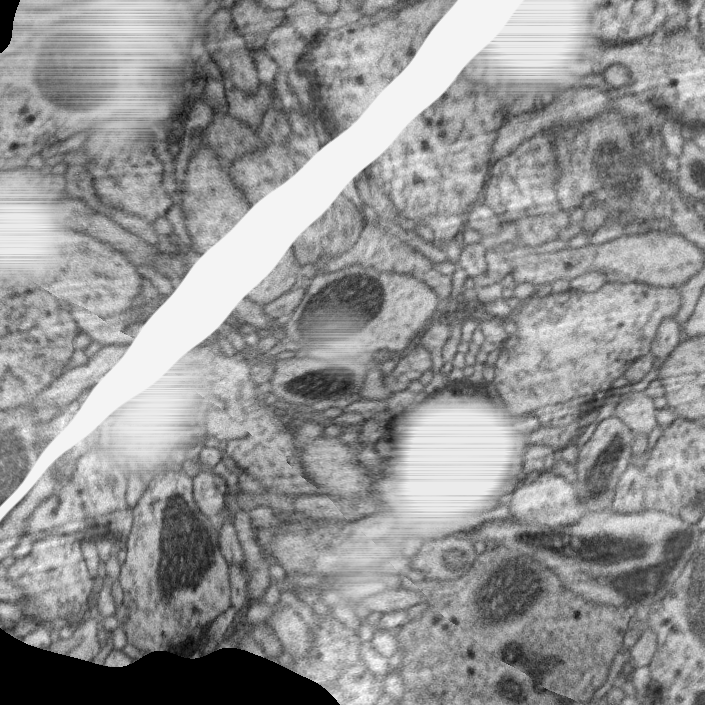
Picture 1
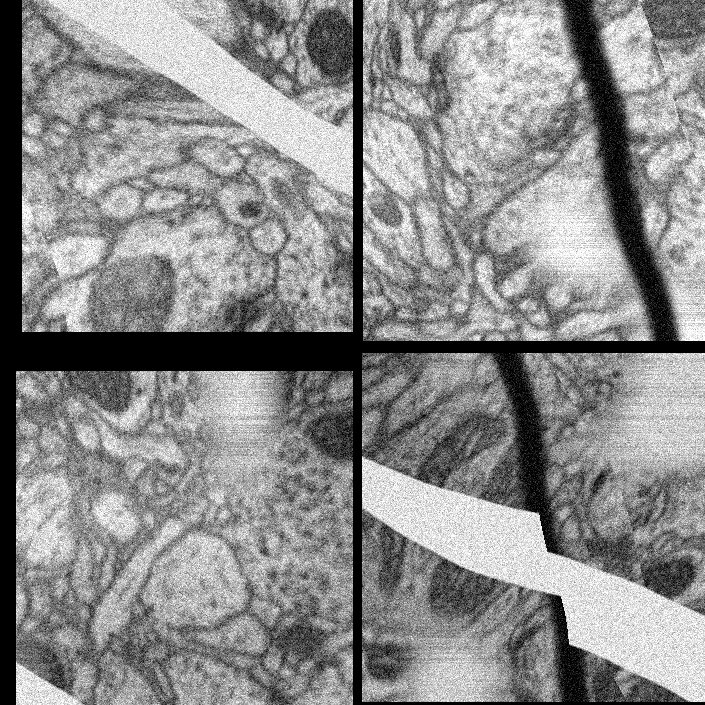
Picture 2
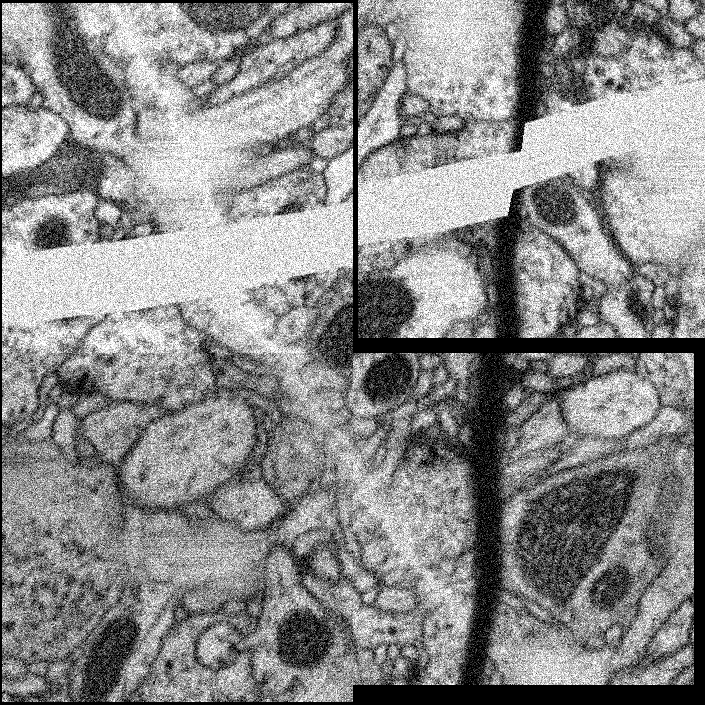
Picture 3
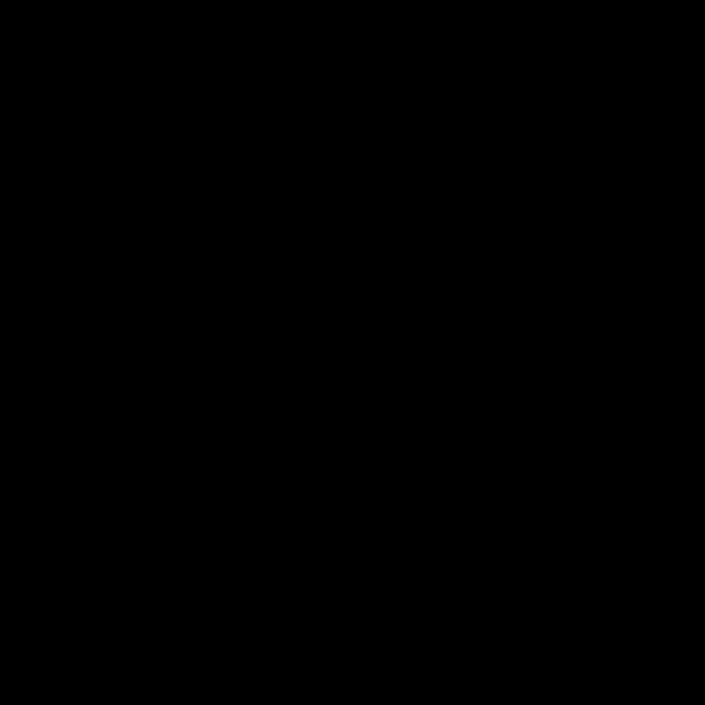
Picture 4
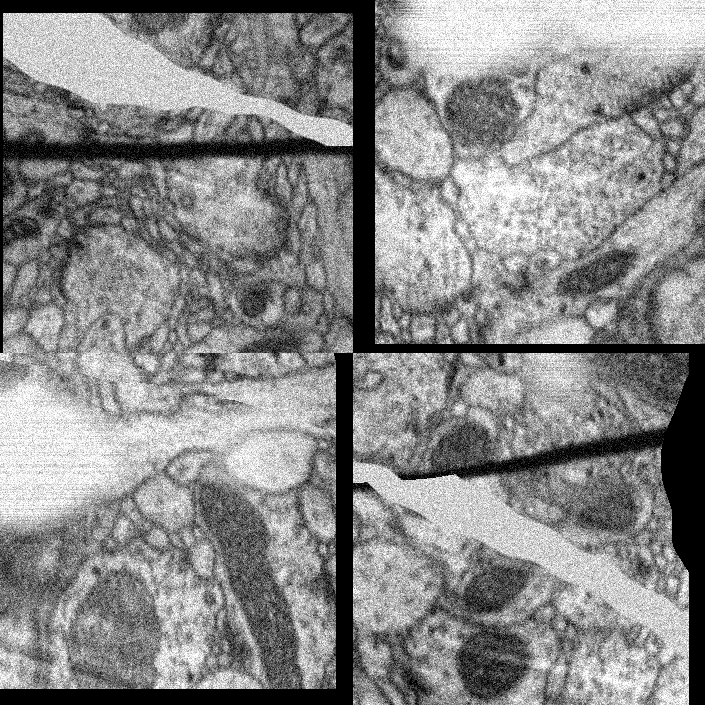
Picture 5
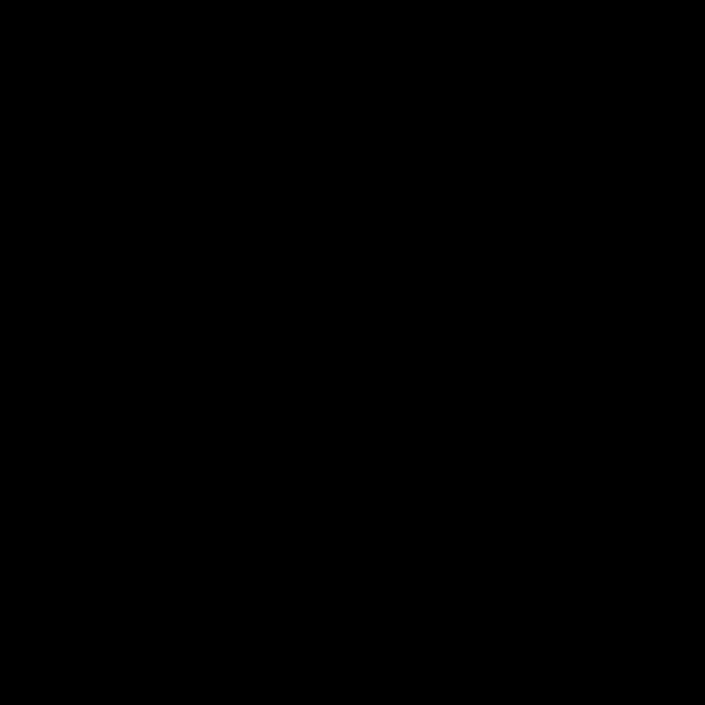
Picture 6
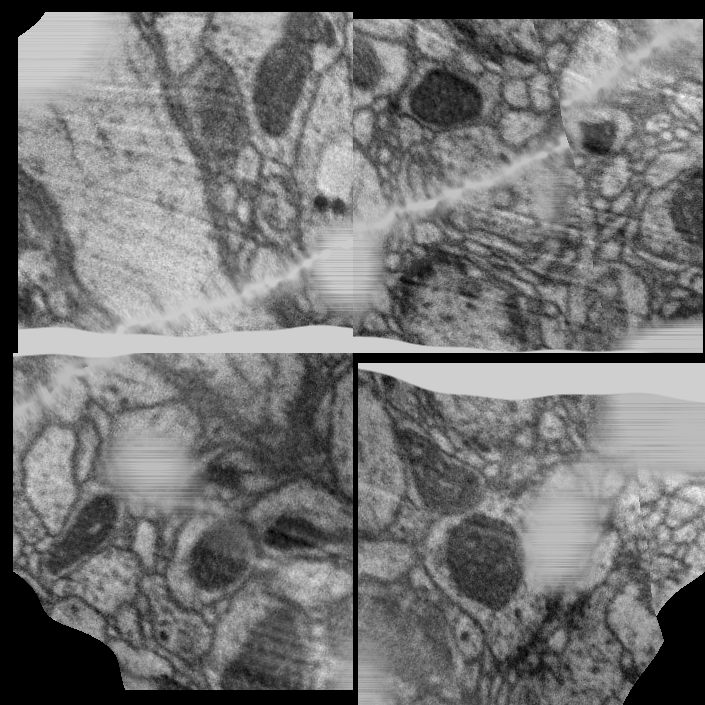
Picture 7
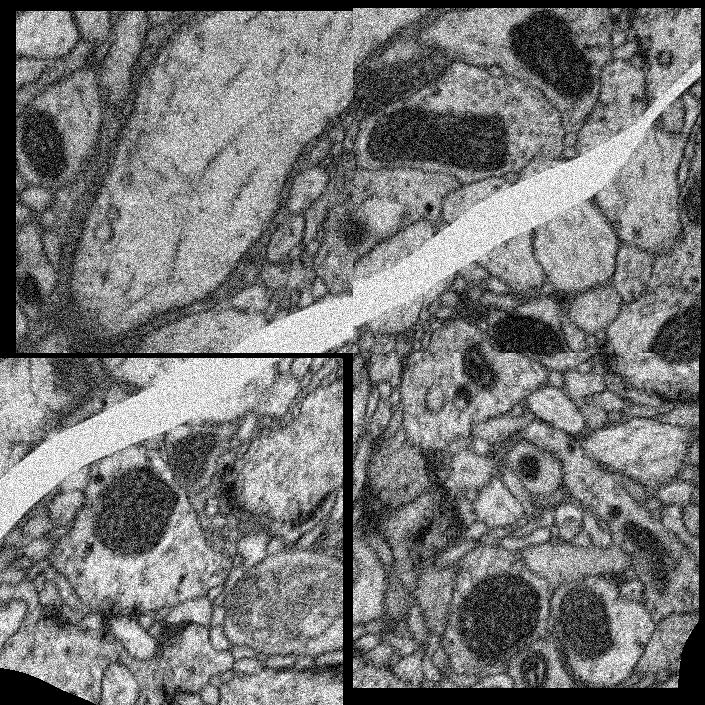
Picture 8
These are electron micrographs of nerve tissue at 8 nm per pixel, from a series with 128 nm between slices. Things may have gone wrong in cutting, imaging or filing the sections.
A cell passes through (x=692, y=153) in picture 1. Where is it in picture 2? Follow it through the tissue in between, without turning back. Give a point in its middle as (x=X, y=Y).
(x=482, y=319)

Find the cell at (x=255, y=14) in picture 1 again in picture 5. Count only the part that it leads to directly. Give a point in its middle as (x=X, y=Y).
(x=160, y=499)

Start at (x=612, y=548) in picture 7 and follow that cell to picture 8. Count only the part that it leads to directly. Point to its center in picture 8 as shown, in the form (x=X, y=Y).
(x=136, y=642)

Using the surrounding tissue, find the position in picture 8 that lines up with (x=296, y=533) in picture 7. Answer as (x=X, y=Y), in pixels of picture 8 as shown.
(x=56, y=325)

